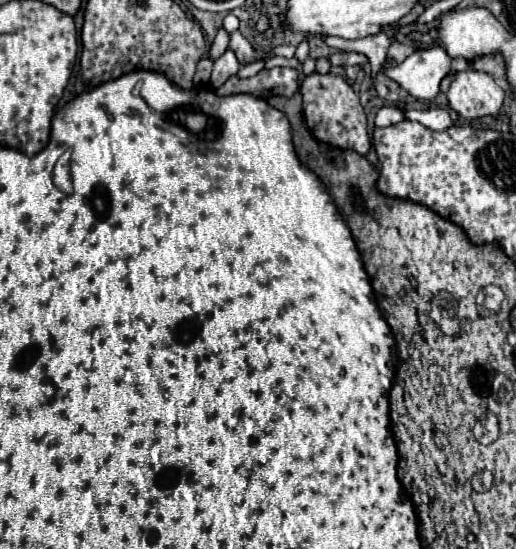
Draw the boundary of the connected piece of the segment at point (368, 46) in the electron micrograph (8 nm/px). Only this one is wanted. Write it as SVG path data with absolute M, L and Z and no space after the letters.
M379 33L379 35L371 35L371 37L363 37L363 39L355 39L355 41L347 41L341 37L325 37L325 43L329 47L335 47L339 51L355 51L355 53L363 53L369 59L371 65L371 78L374 79L379 69L385 63L387 57L387 47L391 45L395 33Z

